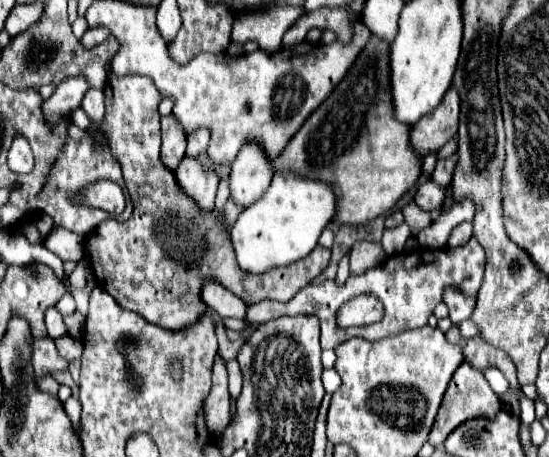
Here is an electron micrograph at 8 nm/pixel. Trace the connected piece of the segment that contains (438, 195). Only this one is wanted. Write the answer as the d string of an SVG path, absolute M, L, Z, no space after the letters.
M425 181L425 183L419 187L417 195L415 195L415 203L417 203L417 207L421 207L423 211L433 211L433 209L437 209L437 207L443 203L443 199L445 199L445 187L435 185L433 181Z

